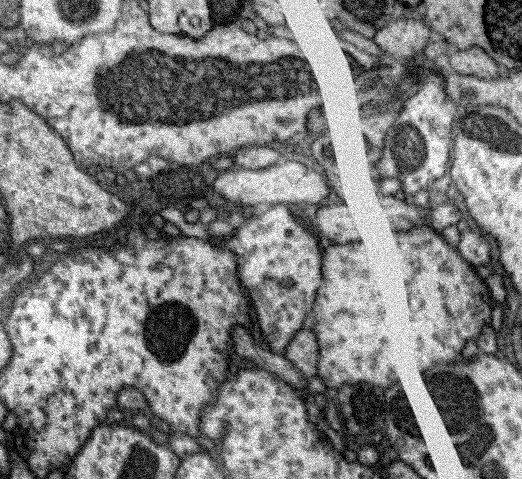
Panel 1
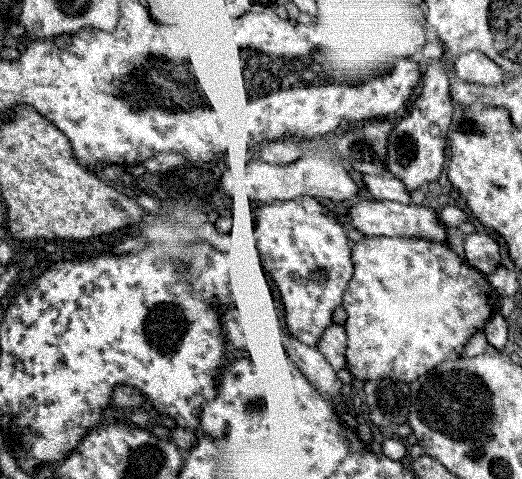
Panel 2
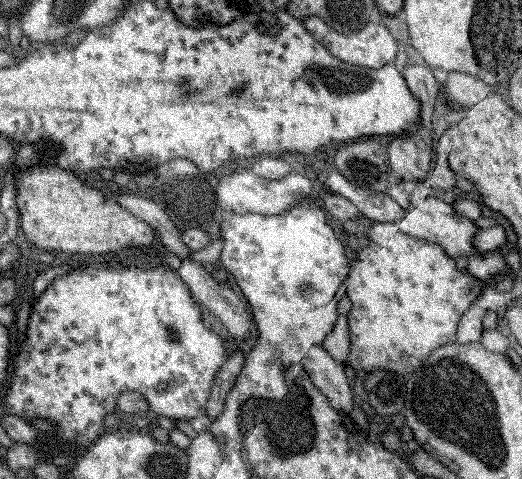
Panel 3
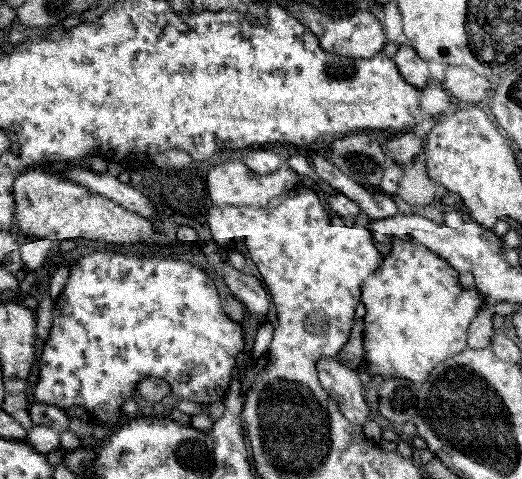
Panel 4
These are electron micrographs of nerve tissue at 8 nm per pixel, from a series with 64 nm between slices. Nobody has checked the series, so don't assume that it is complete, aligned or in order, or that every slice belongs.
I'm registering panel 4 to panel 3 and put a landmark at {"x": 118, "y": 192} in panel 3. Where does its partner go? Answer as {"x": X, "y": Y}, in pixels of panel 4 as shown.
{"x": 109, "y": 183}

